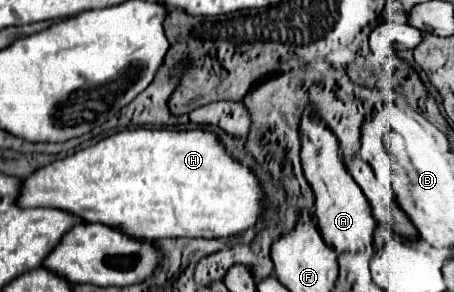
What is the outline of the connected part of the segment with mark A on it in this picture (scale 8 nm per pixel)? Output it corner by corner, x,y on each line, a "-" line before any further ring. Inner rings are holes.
308,111
302,115
302,121
300,121
300,163
302,163
304,177
316,197
314,213
318,217
318,227
324,239
336,251
358,251
372,245
372,233
374,233
376,221
370,215
370,205
362,189
354,183
354,179
346,171
344,163
338,159
338,141
334,133
316,115

